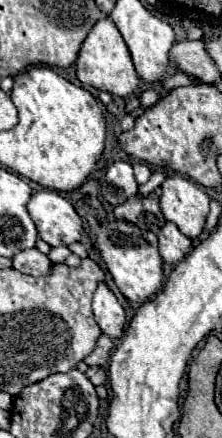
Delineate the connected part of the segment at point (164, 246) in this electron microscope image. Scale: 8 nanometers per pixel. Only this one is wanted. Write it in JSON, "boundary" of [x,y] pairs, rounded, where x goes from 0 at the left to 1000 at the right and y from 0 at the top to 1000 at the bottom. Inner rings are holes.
{"boundary":[[[743,509],[716,532],[716,578],[743,600],[806,600],[860,573],[860,546],[833,541],[788,509]]]}

